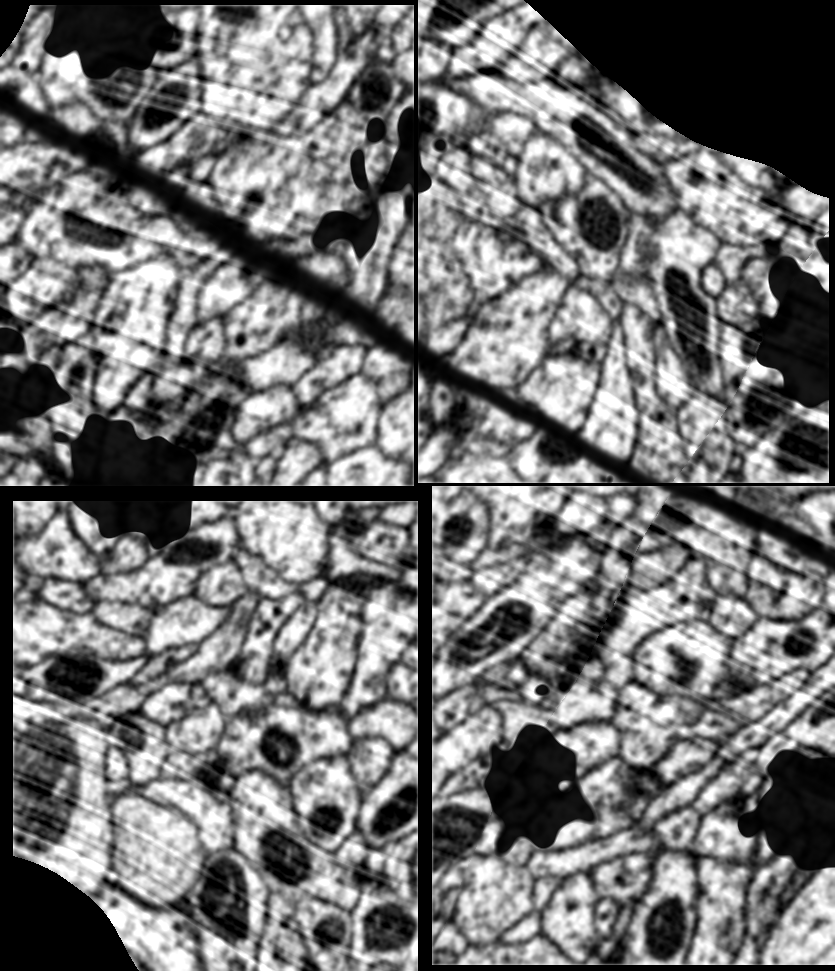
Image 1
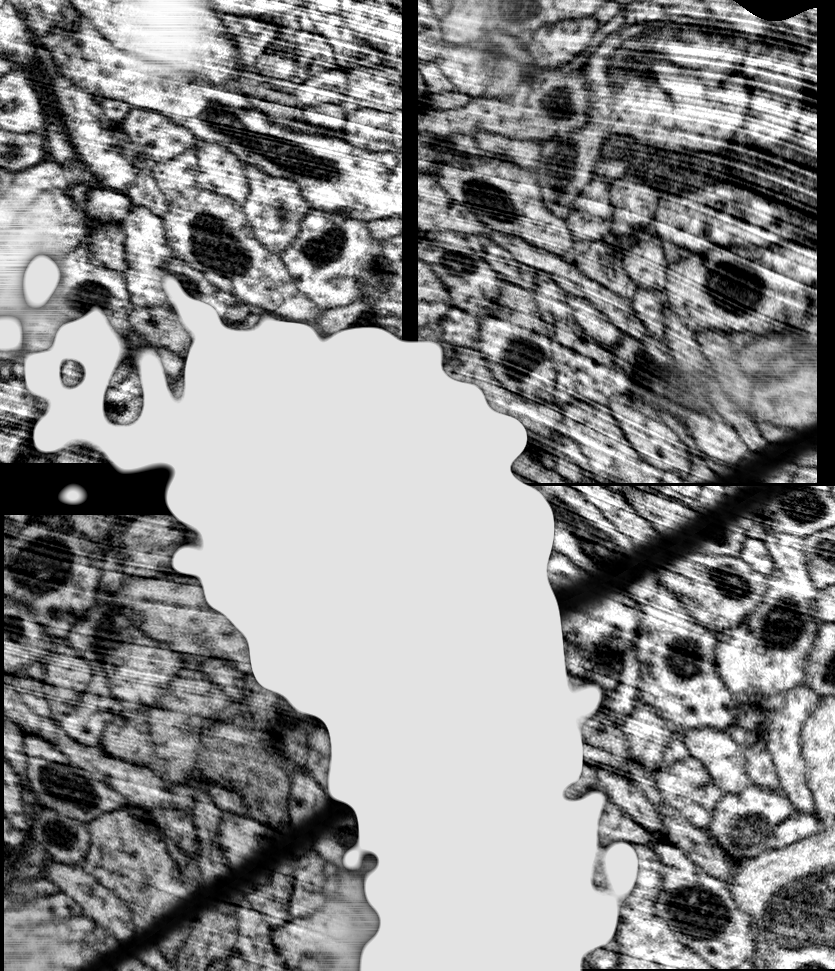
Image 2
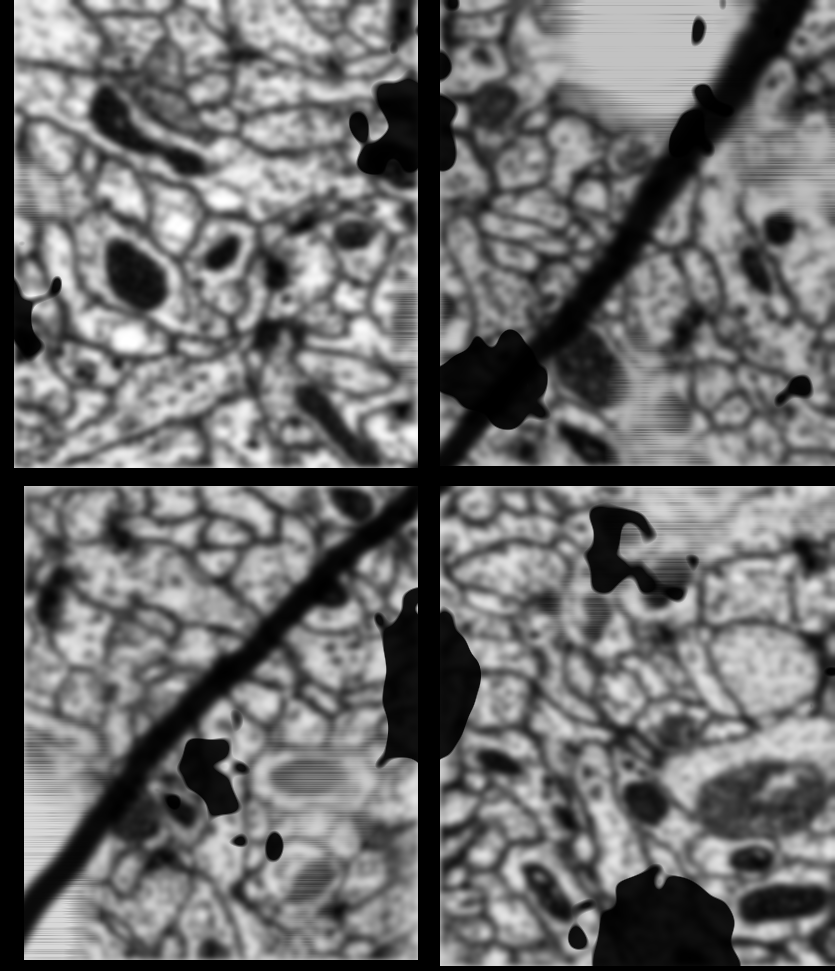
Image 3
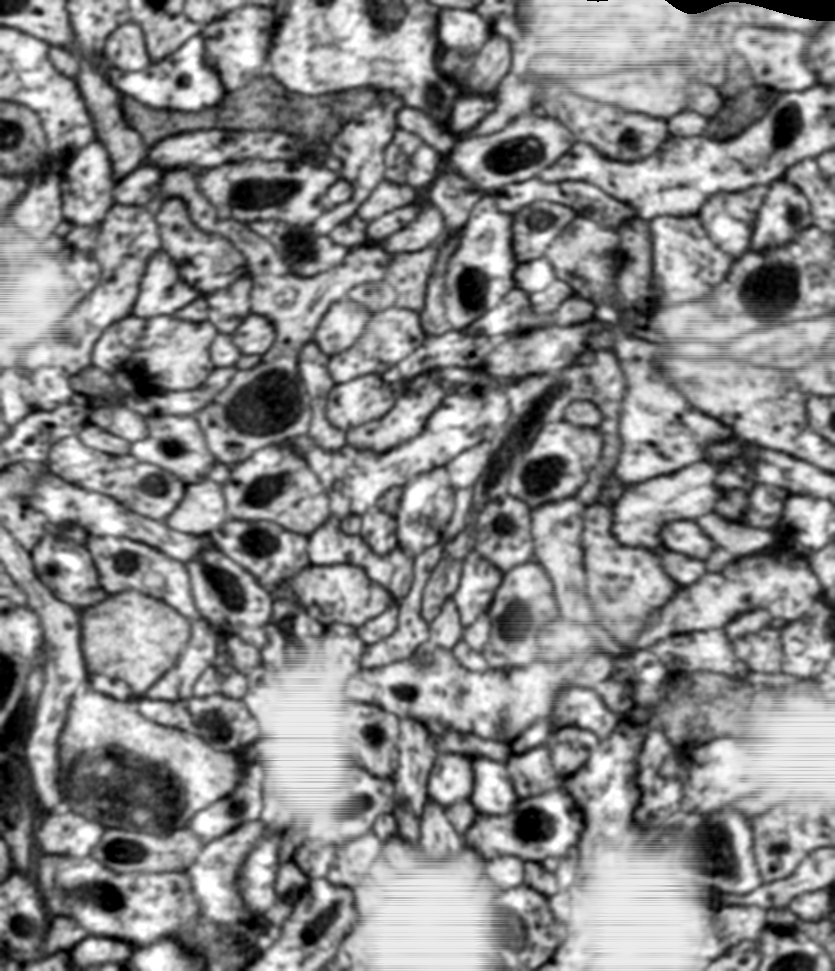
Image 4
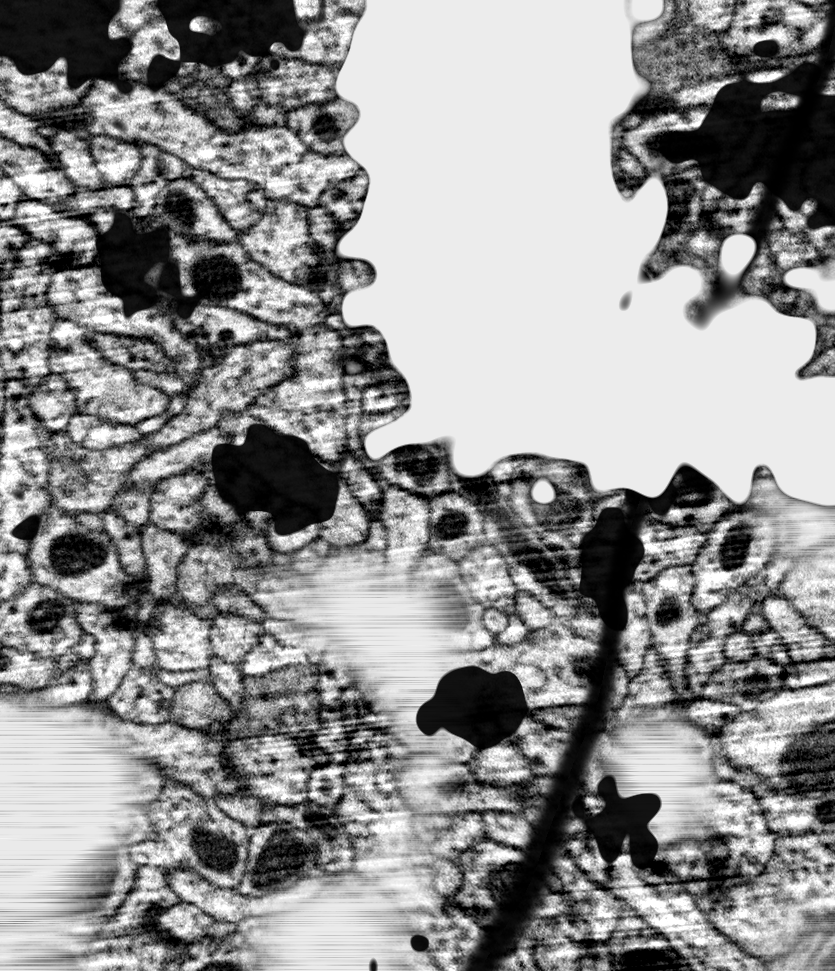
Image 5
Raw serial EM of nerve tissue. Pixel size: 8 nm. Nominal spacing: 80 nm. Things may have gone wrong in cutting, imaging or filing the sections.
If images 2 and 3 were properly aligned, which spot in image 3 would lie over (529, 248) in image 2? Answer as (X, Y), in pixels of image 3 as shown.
(446, 206)

